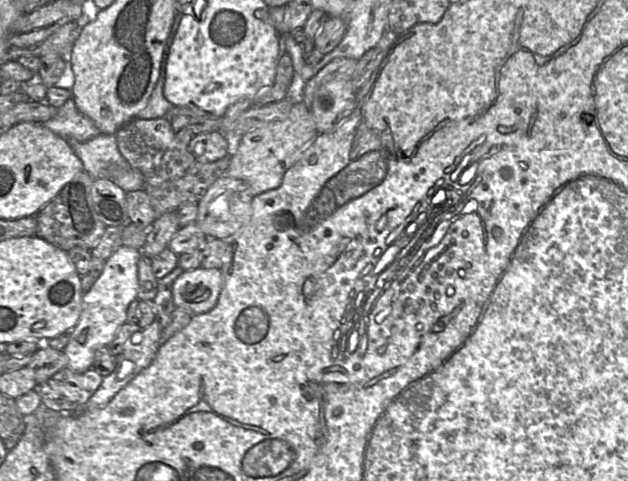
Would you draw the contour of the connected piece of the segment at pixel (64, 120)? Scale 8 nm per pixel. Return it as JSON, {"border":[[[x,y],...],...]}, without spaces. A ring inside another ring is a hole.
{"border":[[[73,97],[57,108],[57,114],[43,125],[65,139],[72,138],[80,142],[101,134],[93,121],[77,109]]]}

